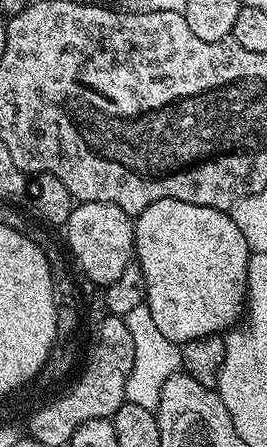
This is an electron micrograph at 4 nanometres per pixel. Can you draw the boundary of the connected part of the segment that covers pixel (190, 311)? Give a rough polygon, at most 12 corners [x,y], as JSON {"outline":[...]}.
{"outline":[[155,200],[135,261],[159,332],[238,325],[251,251],[226,211]]}

